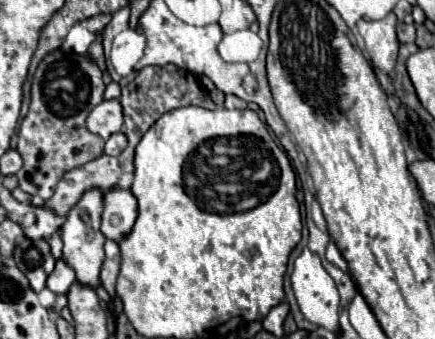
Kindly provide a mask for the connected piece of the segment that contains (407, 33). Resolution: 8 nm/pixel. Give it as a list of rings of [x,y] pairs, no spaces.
[[[400,22],[400,24],[398,24],[398,40],[400,40],[400,42],[414,42],[414,38],[416,38],[416,28],[414,28],[414,24]]]

